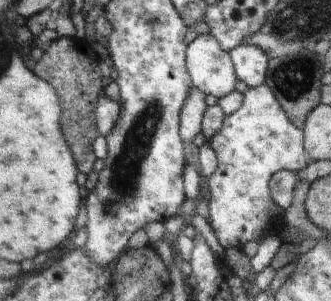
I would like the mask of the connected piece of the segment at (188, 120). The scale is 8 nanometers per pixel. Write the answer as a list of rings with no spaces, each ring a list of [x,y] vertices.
[[[194,85],[189,88],[188,96],[182,105],[182,116],[180,116],[182,140],[192,142],[194,136],[201,132],[202,116],[207,108],[205,97],[206,95]]]

